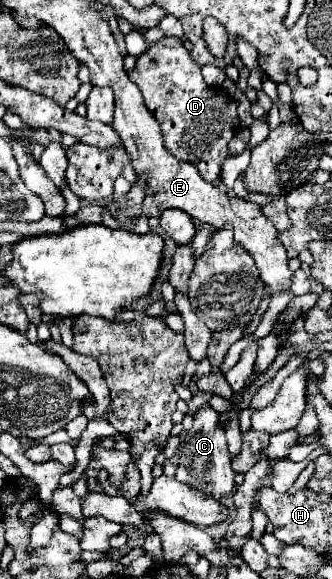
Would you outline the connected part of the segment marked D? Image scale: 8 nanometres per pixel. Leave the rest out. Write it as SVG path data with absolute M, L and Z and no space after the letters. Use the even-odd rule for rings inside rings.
M165 36L155 42L151 50L137 58L137 66L129 72L129 78L139 86L149 112L159 122L165 150L177 156L177 160L191 162L207 182L219 178L221 164L229 156L227 144L241 126L237 104L221 88L205 84L199 64L189 56L181 38Z

